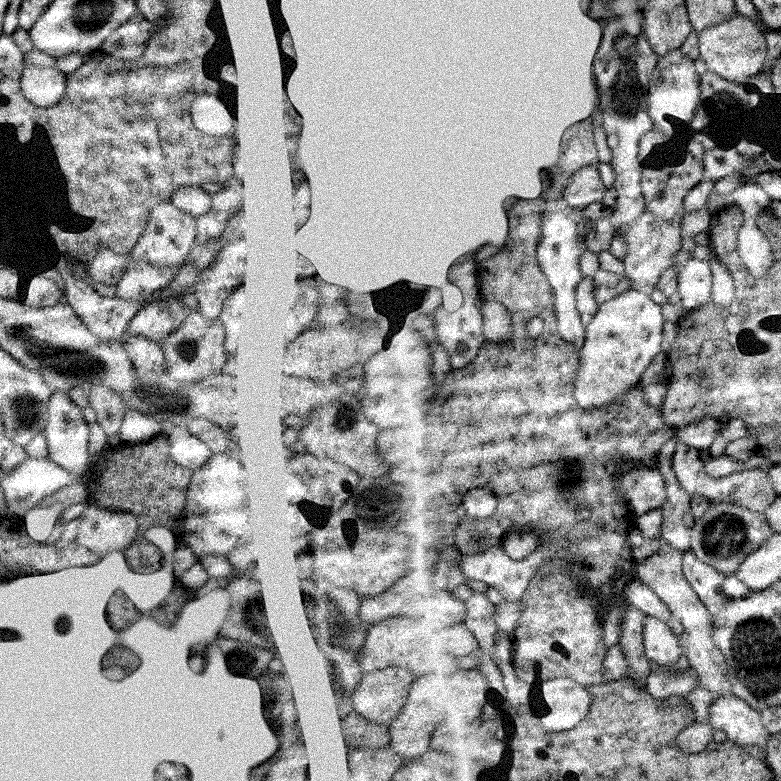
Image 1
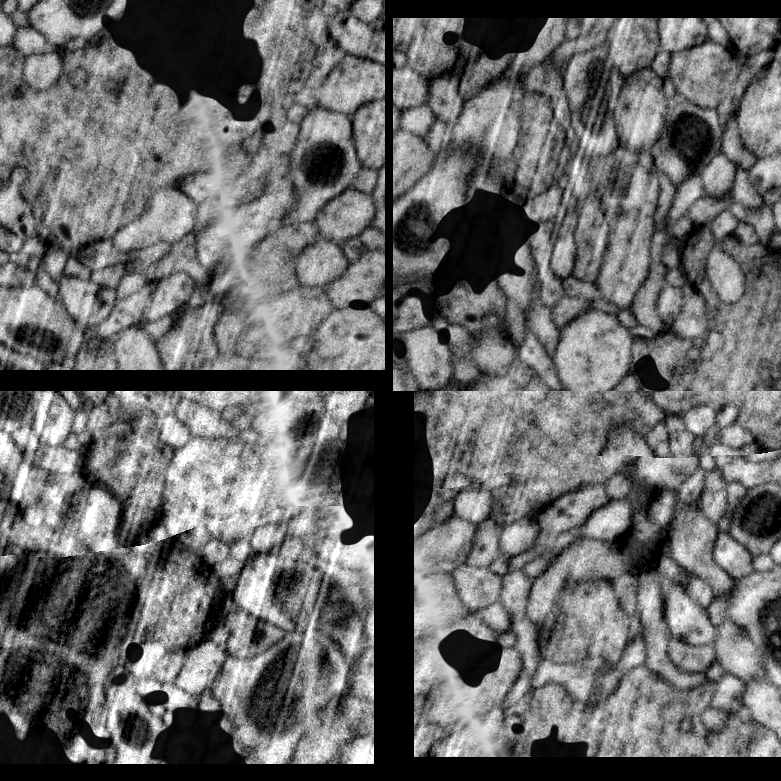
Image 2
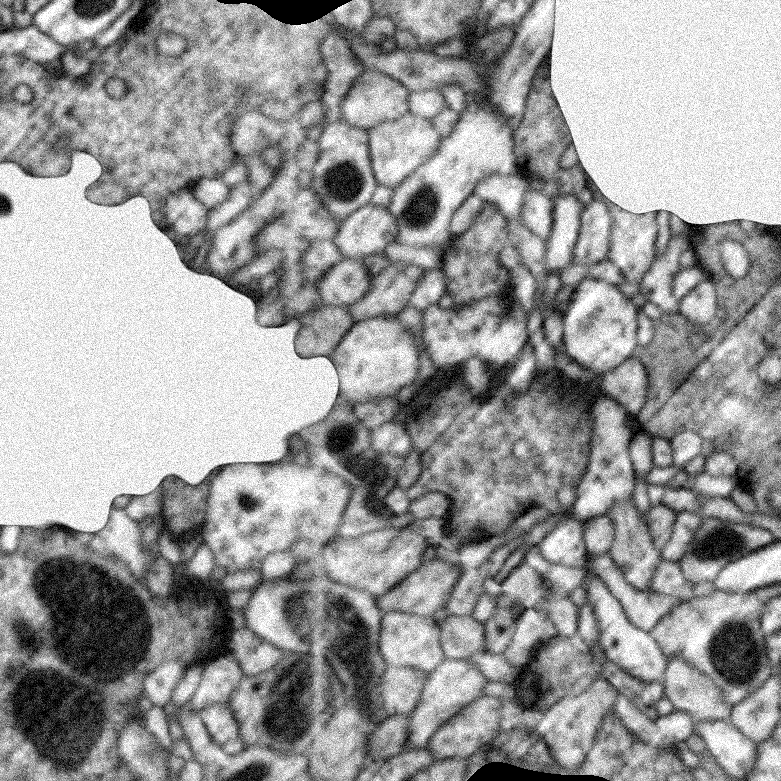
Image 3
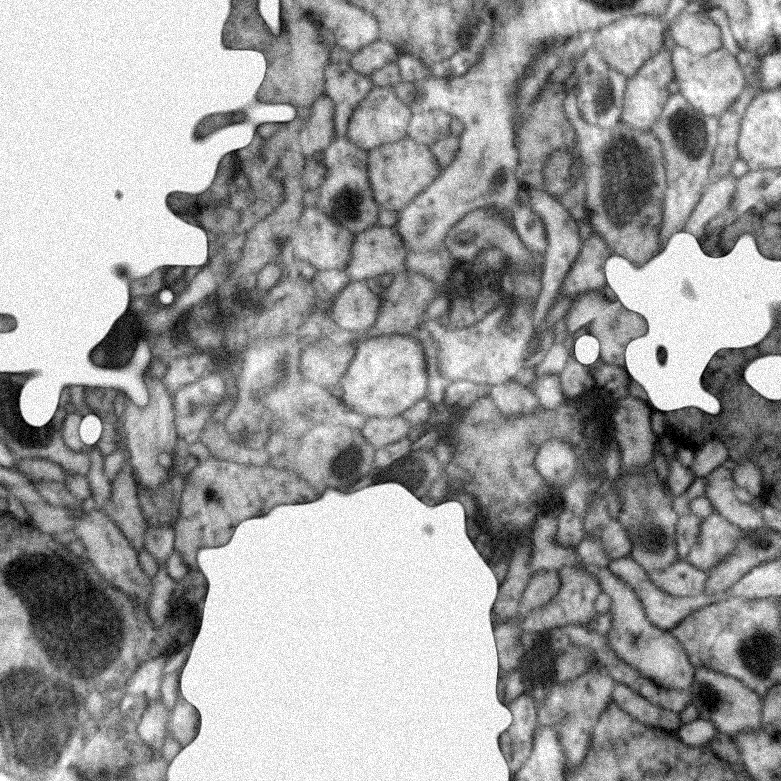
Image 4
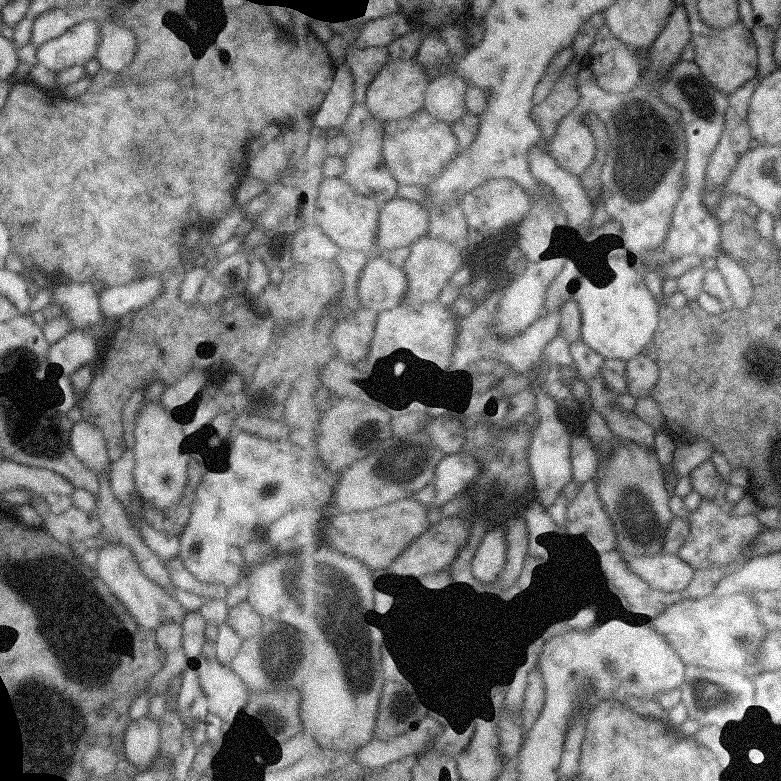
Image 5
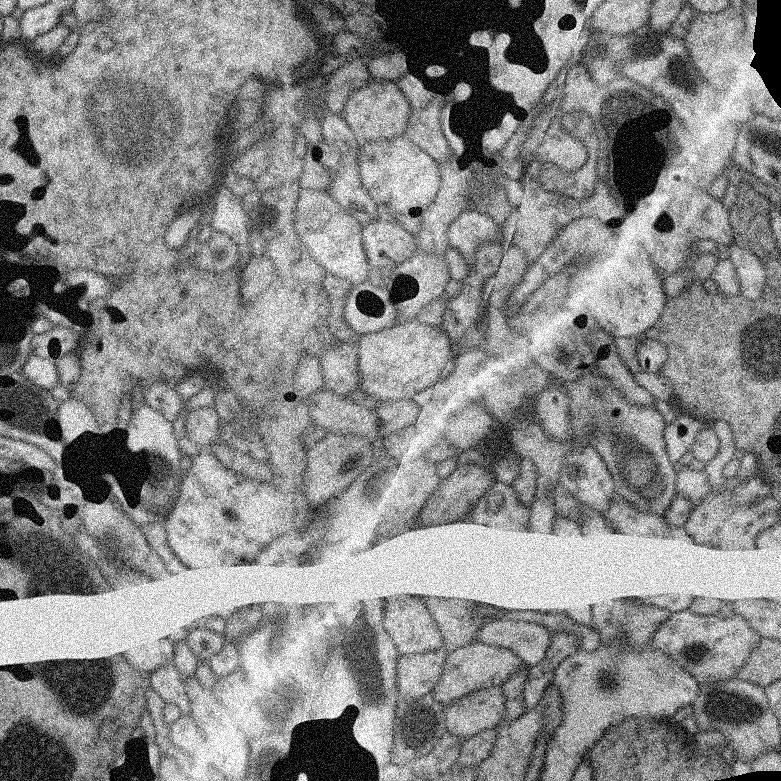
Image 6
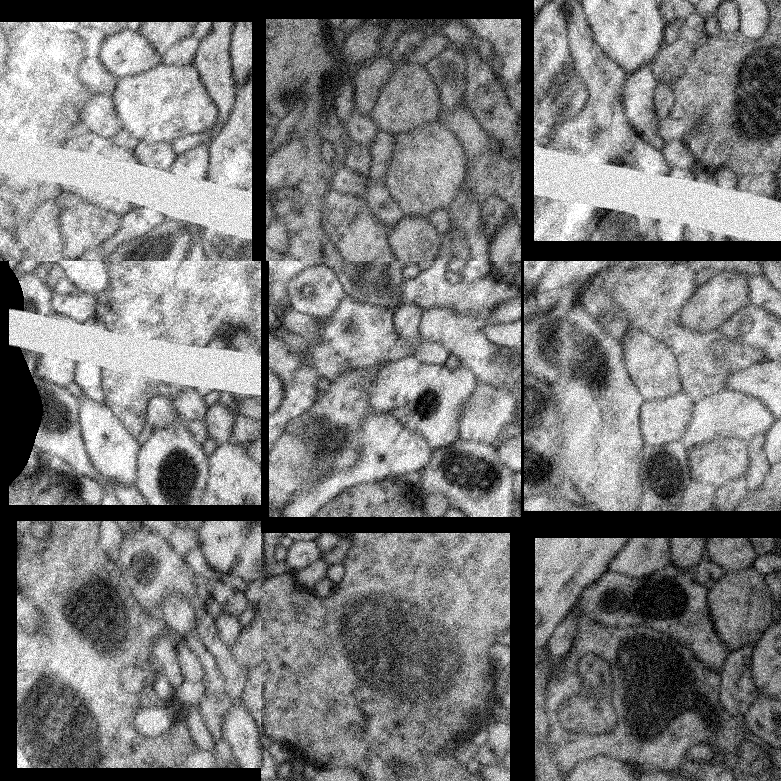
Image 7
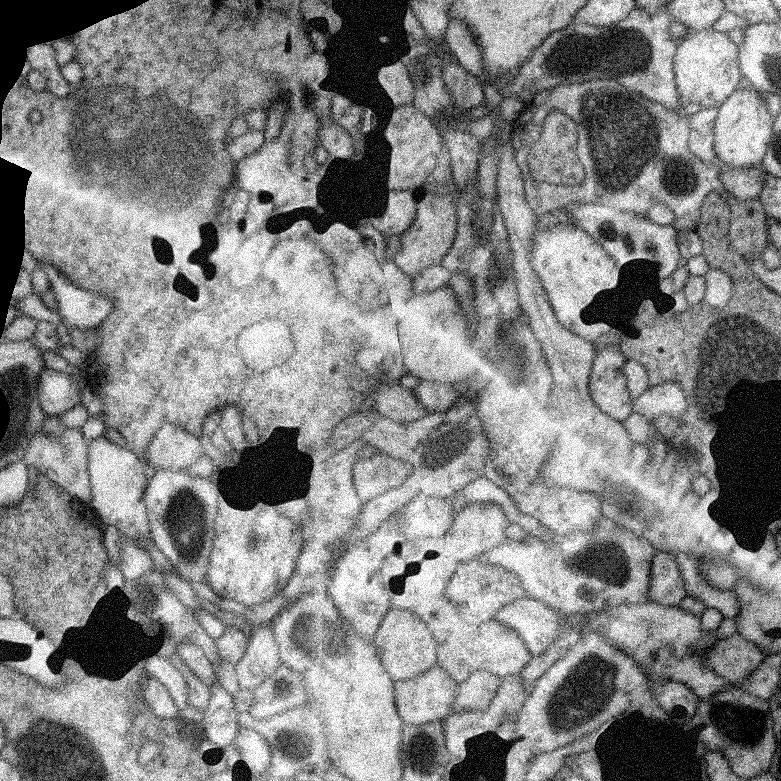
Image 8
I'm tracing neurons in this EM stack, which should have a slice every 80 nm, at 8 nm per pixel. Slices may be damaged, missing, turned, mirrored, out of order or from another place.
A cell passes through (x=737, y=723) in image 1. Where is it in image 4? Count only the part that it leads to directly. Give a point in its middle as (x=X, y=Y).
(x=769, y=762)

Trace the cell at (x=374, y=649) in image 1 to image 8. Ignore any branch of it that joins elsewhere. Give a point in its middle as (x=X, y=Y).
(x=406, y=644)

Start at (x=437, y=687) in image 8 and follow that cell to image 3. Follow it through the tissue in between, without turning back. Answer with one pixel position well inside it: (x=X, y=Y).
(x=402, y=690)

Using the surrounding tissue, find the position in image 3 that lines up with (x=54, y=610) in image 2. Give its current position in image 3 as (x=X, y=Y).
(x=62, y=632)

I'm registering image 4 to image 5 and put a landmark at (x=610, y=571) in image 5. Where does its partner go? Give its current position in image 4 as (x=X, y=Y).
(x=618, y=580)

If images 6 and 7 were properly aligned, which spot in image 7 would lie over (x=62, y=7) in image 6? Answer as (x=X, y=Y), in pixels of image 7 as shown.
(x=332, y=541)

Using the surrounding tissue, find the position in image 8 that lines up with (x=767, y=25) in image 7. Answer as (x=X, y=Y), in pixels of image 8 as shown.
(x=736, y=296)

